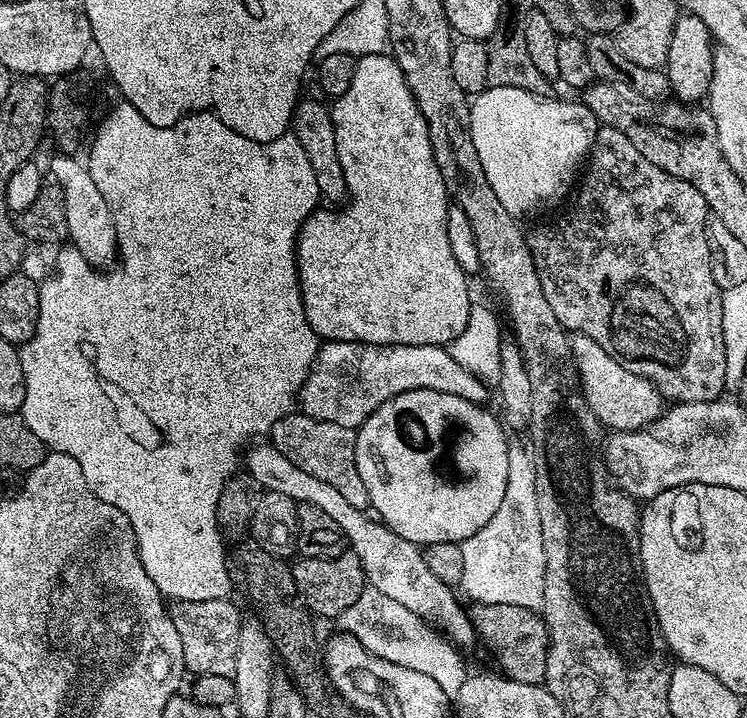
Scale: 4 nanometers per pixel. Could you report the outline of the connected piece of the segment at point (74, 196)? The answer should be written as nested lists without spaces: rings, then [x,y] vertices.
[[[56,154],[52,160],[52,172],[55,183],[62,190],[62,198],[66,198],[66,230],[68,240],[97,270],[108,270],[117,263],[116,231],[114,218],[110,218],[110,206],[106,206],[106,198],[94,186],[94,178],[90,178],[90,170],[83,159],[72,154]]]

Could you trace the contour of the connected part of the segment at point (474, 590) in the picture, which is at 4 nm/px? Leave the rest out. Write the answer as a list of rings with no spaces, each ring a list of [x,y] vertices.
[[[511,441],[507,452],[505,497],[493,518],[478,534],[460,542],[462,578],[460,588],[480,604],[522,606],[539,611],[545,598],[546,556],[538,515],[537,472],[531,453]]]

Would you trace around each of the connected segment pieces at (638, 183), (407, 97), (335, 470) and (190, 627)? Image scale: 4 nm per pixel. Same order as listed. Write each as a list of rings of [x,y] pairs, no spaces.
[[[607,126],[596,129],[596,140],[582,172],[582,179],[575,193],[576,205],[569,210],[568,216],[556,220],[553,224],[540,224],[533,232],[527,233],[530,254],[534,258],[534,266],[538,270],[538,278],[542,282],[542,294],[546,294],[546,302],[550,302],[550,310],[554,310],[554,318],[569,333],[579,334],[586,338],[594,338],[606,354],[610,354],[630,374],[638,374],[656,385],[660,395],[668,402],[693,404],[694,402],[710,402],[721,399],[725,395],[724,388],[728,384],[726,378],[726,346],[722,334],[722,298],[724,292],[720,283],[714,278],[712,269],[712,242],[708,239],[708,222],[710,213],[706,198],[694,190],[690,182],[682,182],[682,178],[674,178],[666,174],[666,170],[658,170],[650,158],[646,158],[634,147],[634,142],[626,138],[618,130]]]
[[[382,52],[357,59],[354,79],[350,81],[346,94],[335,97],[333,104],[336,105],[331,105],[330,111],[334,126],[334,142],[338,146],[338,162],[342,166],[342,174],[346,174],[346,186],[350,199],[339,210],[313,212],[300,227],[300,236],[296,240],[296,272],[300,276],[300,293],[306,310],[306,318],[316,335],[325,341],[358,340],[361,344],[409,344],[410,346],[438,344],[448,346],[466,328],[474,297],[468,293],[470,277],[462,270],[462,266],[450,246],[450,237],[446,234],[446,214],[450,207],[450,197],[442,174],[438,170],[434,150],[430,146],[426,118],[402,74],[398,62],[392,59],[391,55]]]
[[[289,414],[274,422],[270,442],[294,466],[322,482],[330,482],[334,490],[340,491],[350,506],[367,509],[366,482],[358,474],[356,465],[356,434],[353,429],[338,426],[334,422],[322,422],[303,414]]]
[[[231,599],[210,602],[176,602],[171,605],[170,615],[174,630],[182,641],[182,658],[189,673],[197,672],[200,678],[231,678],[238,662],[238,634],[242,615],[232,605]]]

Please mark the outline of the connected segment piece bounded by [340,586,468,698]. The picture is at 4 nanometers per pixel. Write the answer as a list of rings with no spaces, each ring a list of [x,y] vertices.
[[[365,587],[354,605],[343,612],[340,623],[373,656],[434,678],[450,698],[455,697],[466,680],[468,669],[460,656],[461,651],[427,621],[407,609],[402,602],[387,597],[377,588]]]

